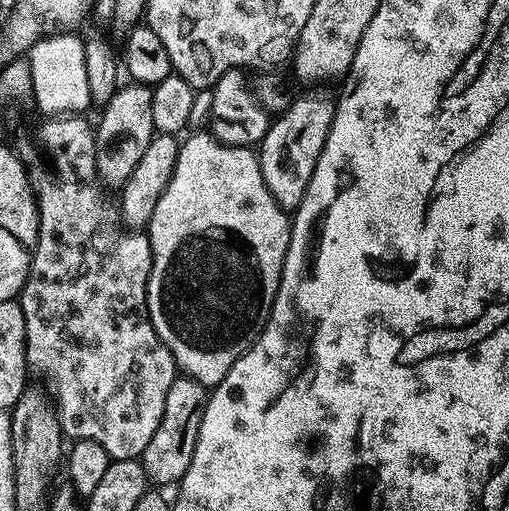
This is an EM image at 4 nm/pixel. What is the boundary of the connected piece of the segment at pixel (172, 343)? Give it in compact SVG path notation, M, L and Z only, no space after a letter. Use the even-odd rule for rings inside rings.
M208 130L193 132L187 138L188 141L180 144L180 153L172 171L172 178L162 198L158 198L158 206L154 206L154 214L146 225L148 245L152 247L152 269L148 275L148 317L152 319L152 325L160 335L160 341L168 347L176 360L177 369L211 390L222 382L222 378L226 378L230 366L234 366L234 362L242 358L242 354L260 337L260 332L266 326L268 315L272 312L272 303L278 294L284 259L292 237L292 226L289 213L279 208L270 190L265 186L257 153L252 148L231 148L228 144L221 144Z

